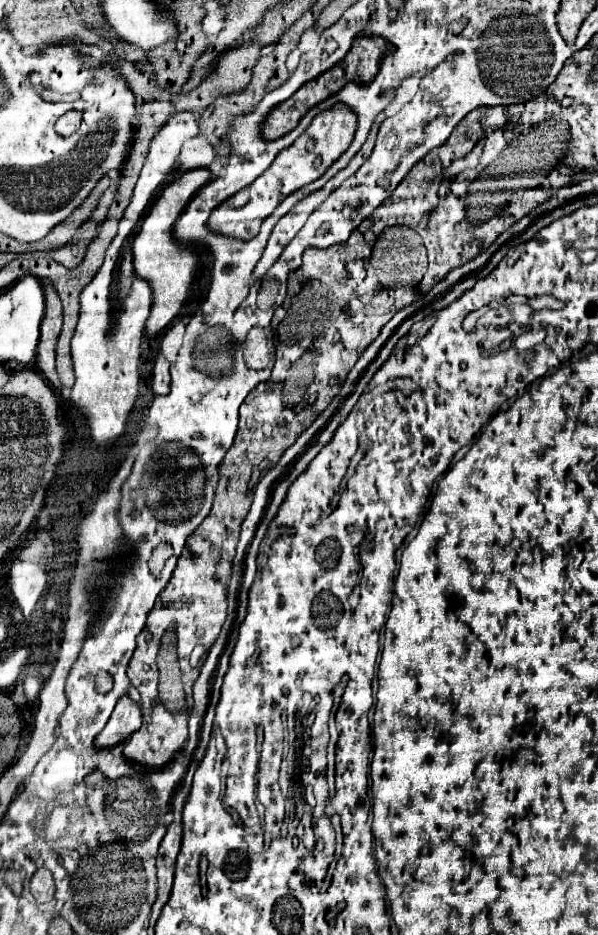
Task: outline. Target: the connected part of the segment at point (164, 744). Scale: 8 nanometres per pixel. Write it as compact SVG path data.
M129 667L129 679L133 681L133 685L141 691L141 713L143 713L143 725L139 731L135 731L123 753L127 759L131 761L137 761L137 763L143 763L143 765L149 765L149 767L163 767L167 765L173 755L185 745L185 741L189 739L189 731L187 731L187 721L189 721L189 715L187 713L169 713L159 695L157 695L157 671L153 671L153 667L147 667L147 669L141 669L141 667Z

